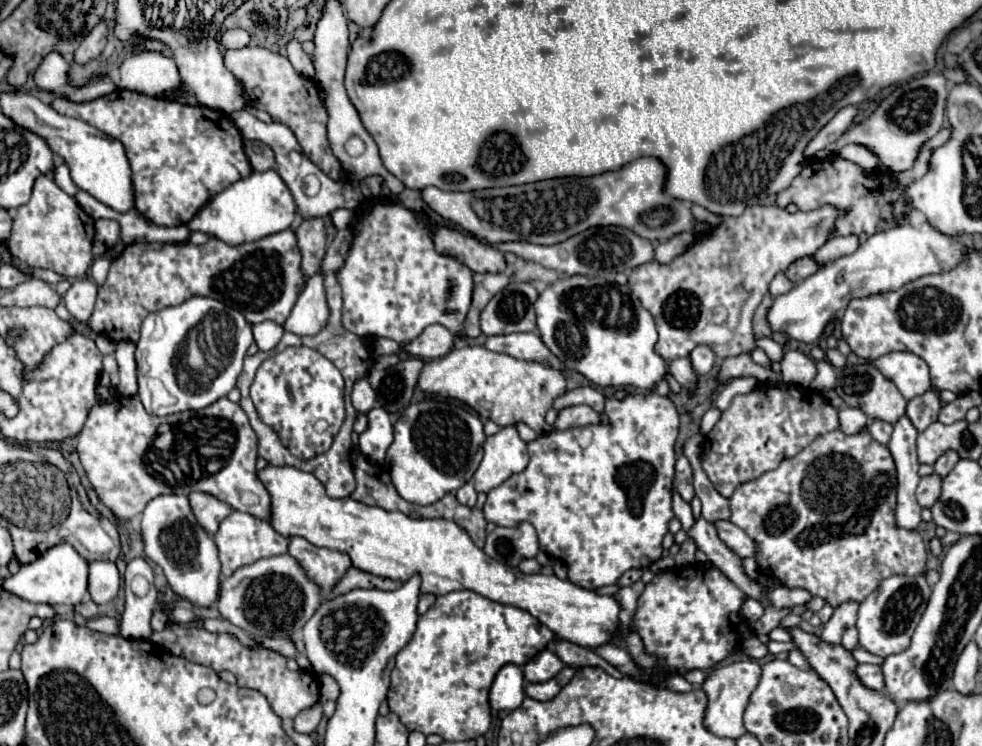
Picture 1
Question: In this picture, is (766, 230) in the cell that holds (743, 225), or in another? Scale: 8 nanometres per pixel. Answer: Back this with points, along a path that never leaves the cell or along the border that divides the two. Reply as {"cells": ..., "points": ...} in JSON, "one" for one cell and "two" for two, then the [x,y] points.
{"cells":"one","points":[[750,229]]}

